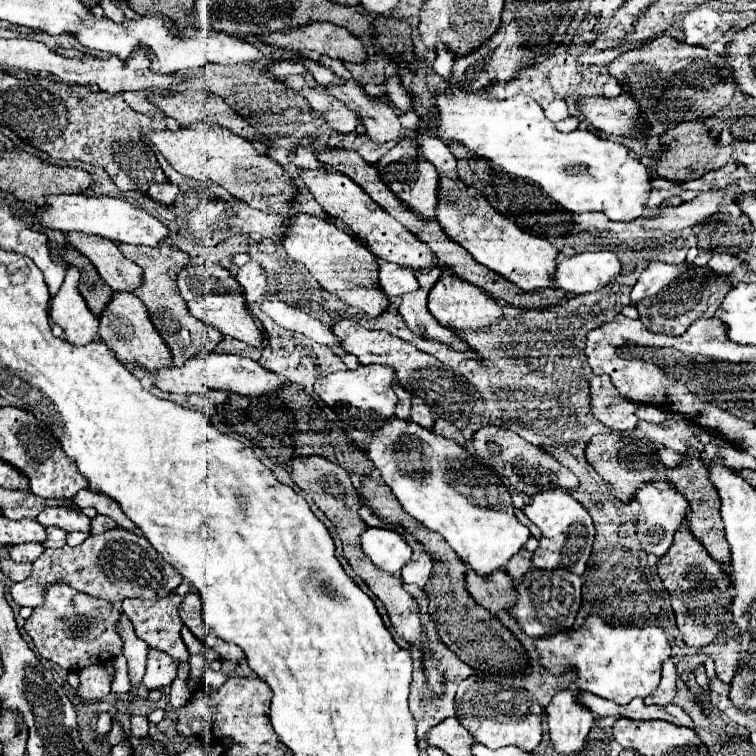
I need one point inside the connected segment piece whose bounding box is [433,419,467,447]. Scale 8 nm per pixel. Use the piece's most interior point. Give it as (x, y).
(444, 428)

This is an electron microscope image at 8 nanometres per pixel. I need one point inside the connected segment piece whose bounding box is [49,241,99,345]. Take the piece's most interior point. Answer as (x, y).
(69, 310)

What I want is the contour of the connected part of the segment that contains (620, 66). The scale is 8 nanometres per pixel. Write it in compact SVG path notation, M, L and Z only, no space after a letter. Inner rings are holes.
M663 35L609 63L609 73L621 83L625 93L639 103L643 115L651 123L647 137L663 135L681 121L711 117L719 109L727 107L737 91L737 83L727 67L707 67L707 61L703 59L679 59L675 57L677 45L677 39Z

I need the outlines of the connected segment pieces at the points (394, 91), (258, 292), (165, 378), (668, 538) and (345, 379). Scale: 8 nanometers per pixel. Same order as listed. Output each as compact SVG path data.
M391 79L391 81L387 83L387 91L385 91L385 95L387 95L389 101L399 109L399 113L405 113L405 111L413 109L413 107L411 107L411 101L409 101L409 93L403 89L401 81Z
M247 261L243 267L239 267L237 281L245 289L245 299L249 303L261 303L267 295L267 275L265 269L257 261Z
M209 353L189 359L183 367L169 367L163 371L153 373L155 385L163 391L169 393L181 393L181 395L191 395L191 393L207 393L211 389L221 389L229 393L239 393L239 395L267 395L267 393L277 393L287 385L285 379L279 375L271 373L269 369L261 367L257 361L241 355L225 355L225 353Z
M669 481L647 483L635 493L635 499L641 503L639 515L637 515L637 539L641 541L641 547L647 553L663 557L671 547L673 535L677 533L677 529L687 523L687 513L691 505L679 491L675 491L675 487Z
M359 367L355 371L337 371L321 377L315 383L315 393L337 413L341 421L351 425L353 429L375 433L379 427L387 423L395 415L397 395L393 391L395 371L393 367Z

